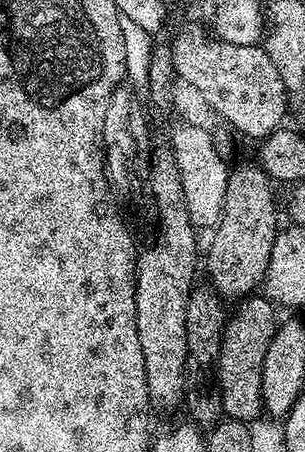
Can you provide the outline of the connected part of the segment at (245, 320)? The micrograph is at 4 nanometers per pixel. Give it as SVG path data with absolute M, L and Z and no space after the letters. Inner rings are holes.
M253 293L235 304L236 312L227 316L216 362L216 382L224 401L223 414L230 419L253 421L262 415L262 365L266 349L278 326L277 304L260 293Z

